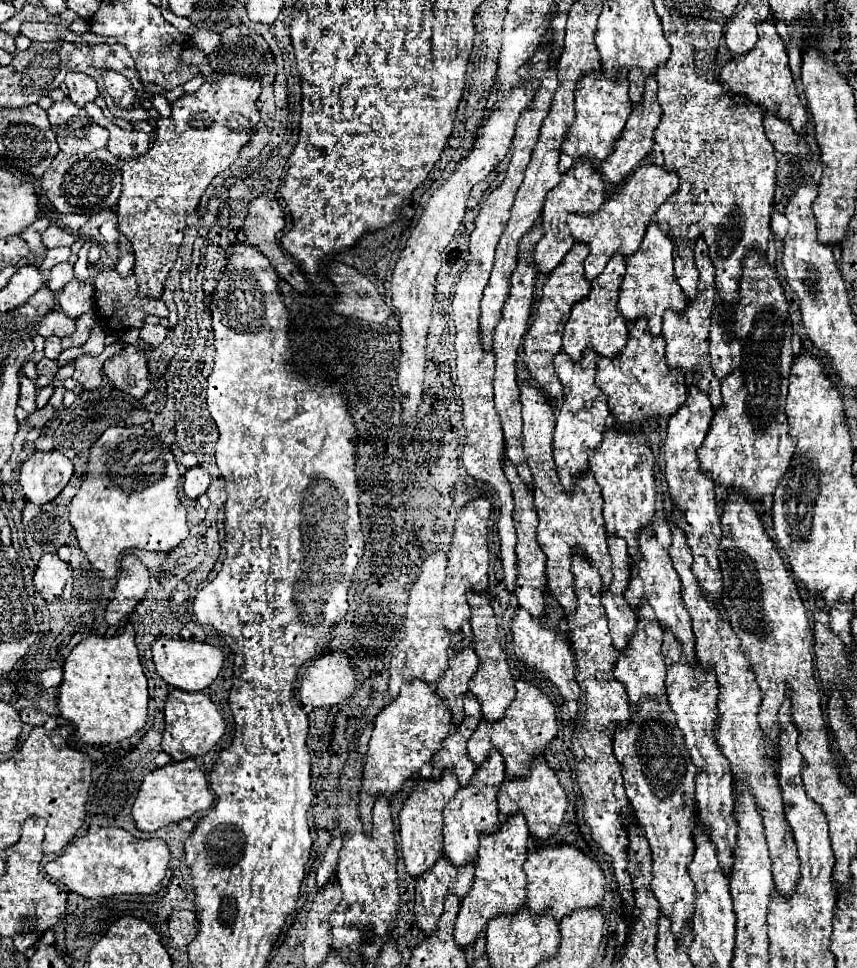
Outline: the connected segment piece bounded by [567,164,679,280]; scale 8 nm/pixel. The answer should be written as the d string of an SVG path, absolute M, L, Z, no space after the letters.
M657 164L639 166L595 214L569 214L567 224L571 228L573 238L591 246L591 254L585 260L585 278L597 278L615 252L623 252L623 256L631 256L633 252L637 252L643 242L647 224L653 220L657 208L673 194L673 190L677 190L677 186L679 176L675 172L665 170Z

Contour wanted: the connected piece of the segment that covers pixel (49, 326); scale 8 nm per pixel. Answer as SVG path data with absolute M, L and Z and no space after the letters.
M59 308L49 312L37 326L37 334L41 334L43 338L49 338L49 336L65 338L73 332L75 332L75 320L67 318Z

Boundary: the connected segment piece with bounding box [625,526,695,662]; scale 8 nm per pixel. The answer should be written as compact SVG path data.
M645 526L641 532L639 532L639 554L641 554L641 560L635 562L631 566L631 576L629 576L629 584L625 588L625 600L637 608L643 600L649 602L657 614L657 620L663 628L669 628L675 638L681 642L683 646L683 656L681 660L683 662L693 662L693 656L695 656L695 636L693 636L693 630L691 630L691 618L689 618L689 612L685 610L683 602L681 602L681 588L679 588L679 576L671 564L671 558L667 554L667 550L657 542L655 538L655 532L651 526Z

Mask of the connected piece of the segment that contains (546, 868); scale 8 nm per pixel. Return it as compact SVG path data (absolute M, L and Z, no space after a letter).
M571 844L539 846L539 850L529 852L523 868L527 874L527 908L533 912L551 910L557 922L573 910L595 908L603 900L603 870L595 860Z

